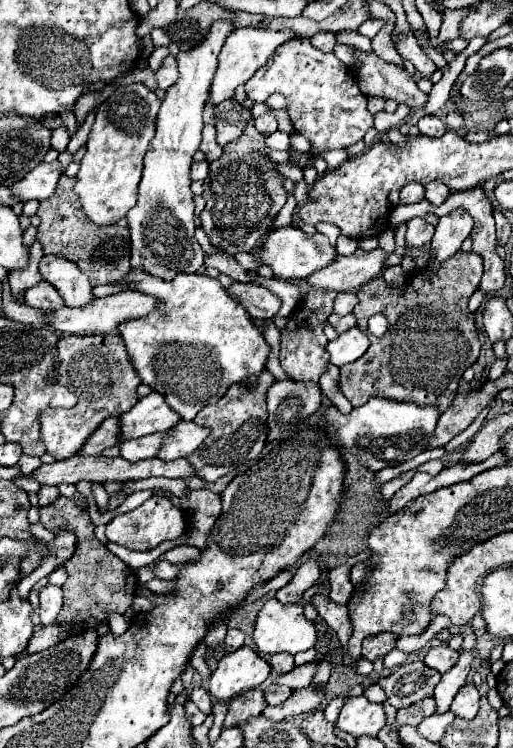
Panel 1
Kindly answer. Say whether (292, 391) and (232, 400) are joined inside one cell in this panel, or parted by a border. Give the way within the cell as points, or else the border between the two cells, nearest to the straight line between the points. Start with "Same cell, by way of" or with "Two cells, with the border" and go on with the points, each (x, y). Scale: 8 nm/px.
Two cells, with the border (267, 442), (267, 419), (269, 414), (266, 406), (266, 392), (268, 391), (268, 388), (276, 380)

